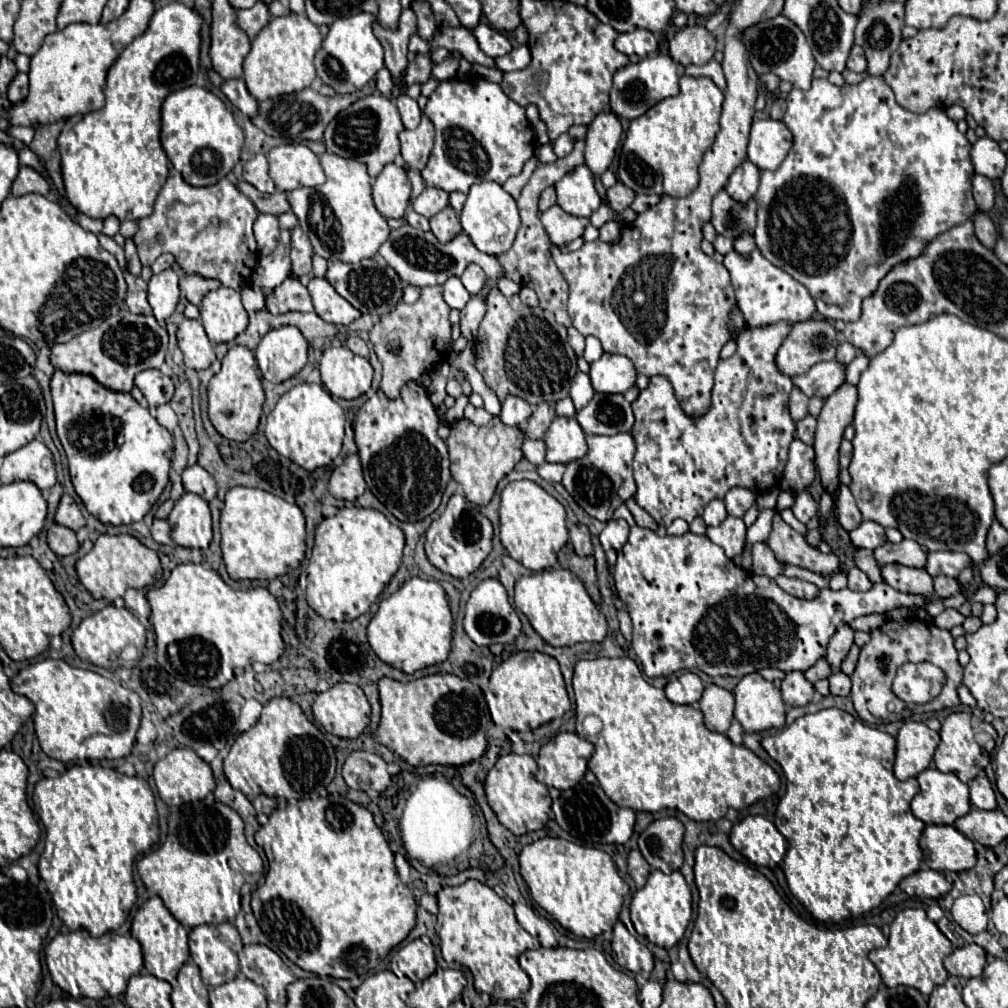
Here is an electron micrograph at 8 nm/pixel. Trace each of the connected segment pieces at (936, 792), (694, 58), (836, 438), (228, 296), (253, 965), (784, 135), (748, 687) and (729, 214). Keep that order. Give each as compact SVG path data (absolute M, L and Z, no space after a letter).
M928 767L916 779L920 793L912 799L912 813L926 825L952 825L972 809L968 785L954 773Z
M700 25L694 27L684 27L676 33L676 37L670 41L670 57L688 67L690 63L694 65L704 65L712 59L716 47L716 37L706 31Z
M844 381L824 403L822 413L818 417L818 427L816 427L816 441L814 441L814 451L816 451L816 467L820 473L820 481L824 491L828 491L832 495L832 499L836 499L836 491L838 491L838 473L840 473L840 465L838 465L838 447L842 441L842 433L844 429L852 423L854 417L854 407L858 401L858 391L854 385L850 385L848 381Z
M218 287L204 297L200 317L212 343L232 341L248 325L248 315L242 307L240 293L228 287Z
M246 945L240 953L240 971L266 989L268 1001L286 1005L286 987L296 977L272 949L266 945Z
M754 119L748 141L748 159L760 169L776 171L792 147L792 133L782 121Z
M744 675L734 689L734 697L734 717L746 733L758 733L784 725L786 707L780 689L776 689L762 675Z
M722 189L712 201L712 225L720 235L724 235L728 239L734 239L742 231L752 231L754 229L756 209L758 209L758 203L754 199L748 201L746 207L740 207Z

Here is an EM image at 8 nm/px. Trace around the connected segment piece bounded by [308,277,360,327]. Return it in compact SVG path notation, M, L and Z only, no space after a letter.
M314 277L308 285L308 291L312 295L316 313L326 323L342 327L342 325L350 325L360 317L360 311L352 307L346 299L342 299L324 277Z

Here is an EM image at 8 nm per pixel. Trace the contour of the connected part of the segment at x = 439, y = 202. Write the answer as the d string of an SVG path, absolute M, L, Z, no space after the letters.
M426 187L420 197L414 201L412 209L424 217L432 217L436 215L438 211L442 211L444 207L448 205L448 193L446 191L440 191L438 187Z

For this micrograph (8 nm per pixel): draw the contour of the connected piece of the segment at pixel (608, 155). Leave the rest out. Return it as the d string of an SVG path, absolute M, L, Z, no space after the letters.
M614 113L598 115L586 133L586 165L594 175L596 191L600 193L602 203L608 206L606 201L606 189L602 185L602 173L610 167L616 147L622 137L622 125Z

